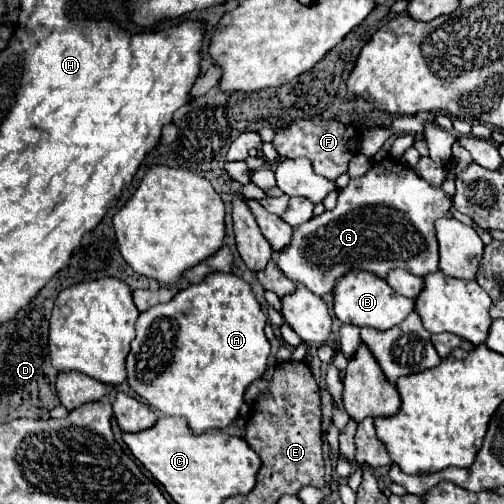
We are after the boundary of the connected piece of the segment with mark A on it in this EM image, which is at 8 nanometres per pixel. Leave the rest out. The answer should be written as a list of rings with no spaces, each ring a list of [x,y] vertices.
[[[211,273],[211,277],[203,279],[201,283],[189,285],[189,287],[185,287],[183,291],[179,291],[167,305],[165,305],[165,303],[163,303],[163,305],[155,305],[155,307],[151,307],[149,311],[145,311],[145,313],[139,315],[139,319],[137,319],[137,337],[133,339],[131,351],[129,351],[129,355],[127,355],[127,381],[129,381],[131,389],[133,389],[143,401],[147,401],[147,403],[153,405],[155,409],[159,409],[163,415],[185,417],[187,423],[189,423],[189,427],[191,427],[195,433],[203,433],[205,429],[225,429],[225,427],[231,425],[233,419],[239,415],[239,407],[243,405],[245,387],[247,387],[251,381],[259,379],[259,377],[263,375],[263,371],[265,371],[267,357],[269,357],[269,353],[271,353],[271,345],[269,345],[269,341],[267,341],[267,337],[265,337],[265,333],[263,333],[265,323],[267,323],[267,317],[263,315],[263,311],[261,311],[257,299],[255,299],[251,287],[249,287],[243,279],[239,279],[239,277],[235,277],[235,275],[229,275],[229,273]]]

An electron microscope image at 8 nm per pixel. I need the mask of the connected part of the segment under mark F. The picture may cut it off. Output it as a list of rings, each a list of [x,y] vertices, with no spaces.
[[[321,115],[313,119],[295,119],[287,127],[275,133],[273,147],[279,153],[279,157],[295,159],[295,157],[307,157],[315,169],[315,173],[335,181],[339,175],[347,173],[347,165],[351,157],[357,153],[357,129],[353,125],[343,125],[335,119],[323,119]]]

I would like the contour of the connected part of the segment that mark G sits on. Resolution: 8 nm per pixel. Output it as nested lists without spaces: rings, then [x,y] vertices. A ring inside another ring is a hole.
[[[383,159],[371,165],[371,169],[357,179],[351,179],[345,189],[339,189],[337,207],[325,211],[323,215],[293,229],[293,243],[279,253],[277,265],[283,273],[295,281],[303,283],[315,295],[327,295],[333,291],[335,281],[351,269],[367,269],[379,277],[395,267],[407,269],[409,273],[423,277],[439,269],[439,251],[435,239],[433,221],[443,217],[451,207],[451,201],[443,189],[433,189],[423,177],[419,177],[411,167],[397,159]]]

